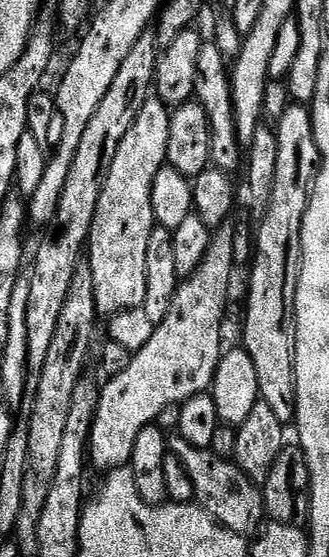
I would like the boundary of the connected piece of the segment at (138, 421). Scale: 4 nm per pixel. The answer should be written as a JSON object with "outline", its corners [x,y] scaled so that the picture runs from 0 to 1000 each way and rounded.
{"outline":[[[690,399],[641,422],[638,440],[620,456],[620,463],[608,470],[608,478],[581,496],[562,497],[562,501],[544,508],[523,549],[511,557],[511,564],[502,571],[471,587],[462,607],[450,614],[450,621],[438,621],[426,630],[398,637],[395,655],[389,657],[389,664],[377,664],[377,671],[337,675],[319,684],[322,691],[316,688],[307,691],[298,715],[298,749],[289,750],[286,763],[274,774],[274,795],[267,799],[267,819],[280,828],[283,838],[289,833],[298,840],[343,844],[392,835],[395,824],[401,822],[401,808],[413,801],[413,786],[426,786],[432,774],[459,767],[459,763],[477,756],[480,745],[486,745],[511,729],[523,729],[526,725],[550,729],[571,715],[623,706],[629,698],[647,691],[650,673],[657,671],[663,652],[669,650],[669,643],[681,630],[681,619],[675,619],[675,573],[687,567],[687,544],[699,539],[699,501],[711,496],[711,409],[705,404],[708,400]]]}

